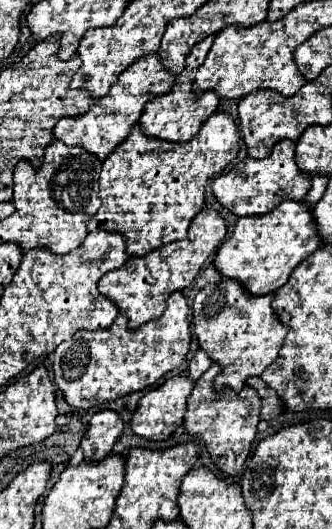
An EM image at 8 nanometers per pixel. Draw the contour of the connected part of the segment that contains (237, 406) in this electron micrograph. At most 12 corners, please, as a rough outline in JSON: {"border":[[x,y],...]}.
{"border":[[211,365],[187,397],[185,431],[235,477],[257,435],[255,389],[213,389]]}

